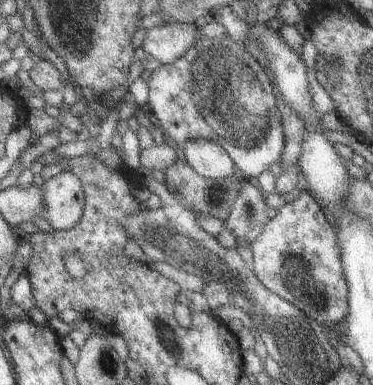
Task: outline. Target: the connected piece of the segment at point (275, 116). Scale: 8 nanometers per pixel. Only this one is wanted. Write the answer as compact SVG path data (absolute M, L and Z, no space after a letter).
M215 37L198 41L174 63L161 63L150 76L149 97L146 109L158 119L166 139L178 147L184 147L188 139L208 139L216 141L224 151L231 155L239 178L257 177L270 165L282 159L286 136L284 135L280 111L276 107L276 98L271 79L262 66L240 43L228 37Z

